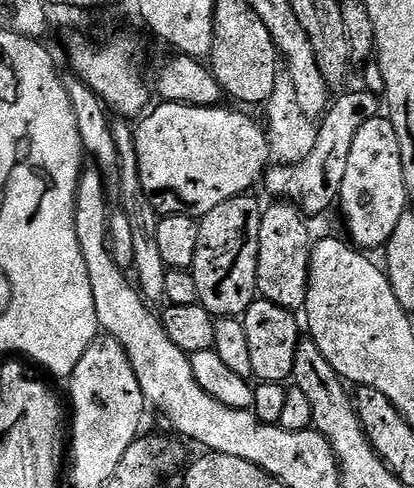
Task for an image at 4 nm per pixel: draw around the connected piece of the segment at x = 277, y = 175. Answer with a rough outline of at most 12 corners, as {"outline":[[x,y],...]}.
{"outline":[[342,91],[305,160],[270,167],[263,184],[312,218],[338,203],[359,126],[378,93]]}

